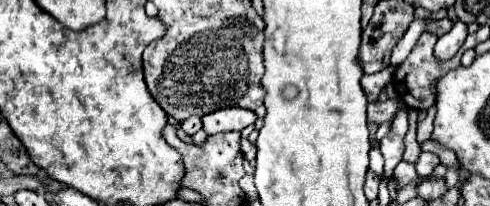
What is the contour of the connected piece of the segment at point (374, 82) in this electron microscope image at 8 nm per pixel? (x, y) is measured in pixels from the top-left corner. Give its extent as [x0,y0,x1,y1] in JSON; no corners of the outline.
[362,66,394,102]

